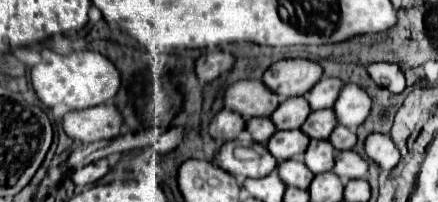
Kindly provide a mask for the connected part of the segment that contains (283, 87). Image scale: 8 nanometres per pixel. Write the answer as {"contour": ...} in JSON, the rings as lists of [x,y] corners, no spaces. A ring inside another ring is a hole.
{"contour":[[[280,60],[272,64],[266,72],[262,82],[272,90],[278,92],[280,98],[304,96],[318,80],[322,78],[322,68],[310,60]]]}

